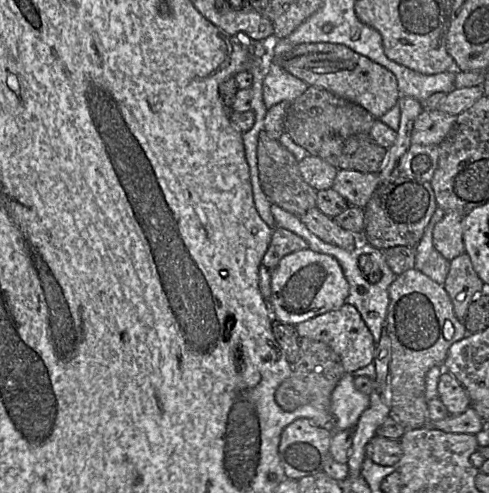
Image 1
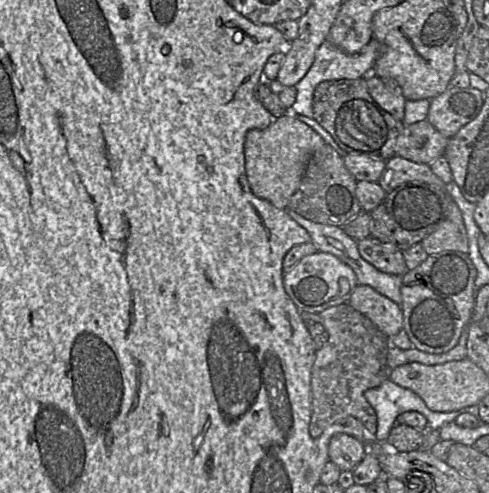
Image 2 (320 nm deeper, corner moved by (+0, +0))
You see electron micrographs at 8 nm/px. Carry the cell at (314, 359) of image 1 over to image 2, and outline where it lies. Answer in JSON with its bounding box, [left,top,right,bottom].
[309,303,390,438]

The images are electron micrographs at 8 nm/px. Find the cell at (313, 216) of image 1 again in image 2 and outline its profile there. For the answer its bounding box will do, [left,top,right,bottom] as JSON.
[357,237,406,276]

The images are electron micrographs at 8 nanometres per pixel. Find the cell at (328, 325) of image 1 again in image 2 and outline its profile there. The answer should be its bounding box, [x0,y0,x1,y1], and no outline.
[348,284,403,338]

